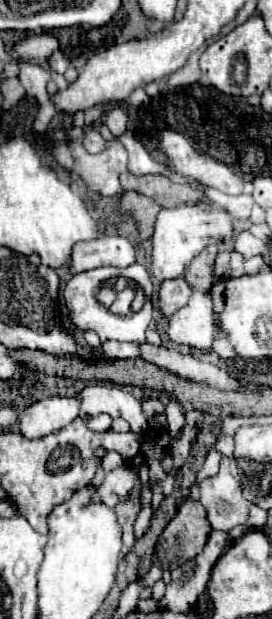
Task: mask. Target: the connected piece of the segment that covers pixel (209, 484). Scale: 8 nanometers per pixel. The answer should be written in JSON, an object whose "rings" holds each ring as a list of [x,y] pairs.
{"rings":[[[228,457],[220,461],[220,473],[200,483],[200,503],[208,511],[208,521],[214,529],[232,531],[246,523],[252,503],[242,497],[240,483],[228,469]]]}

